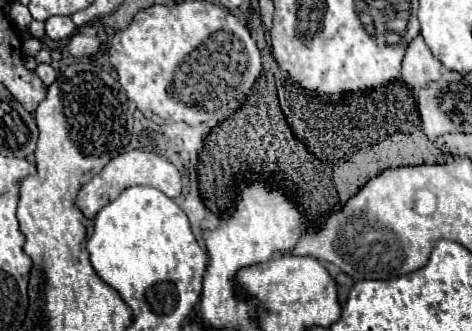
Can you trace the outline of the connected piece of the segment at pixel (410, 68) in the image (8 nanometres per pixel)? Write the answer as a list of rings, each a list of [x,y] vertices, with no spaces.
[[[421,35],[415,37],[407,47],[401,73],[403,81],[413,89],[429,85],[431,81],[439,81],[439,77],[443,75],[441,61],[433,57]]]

